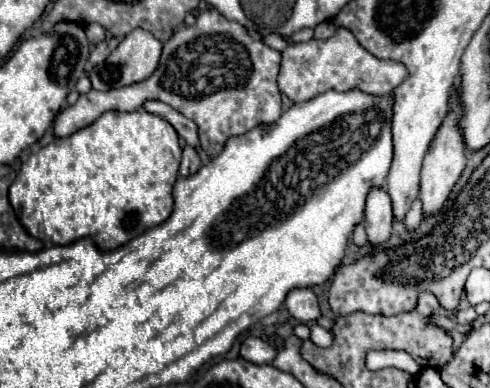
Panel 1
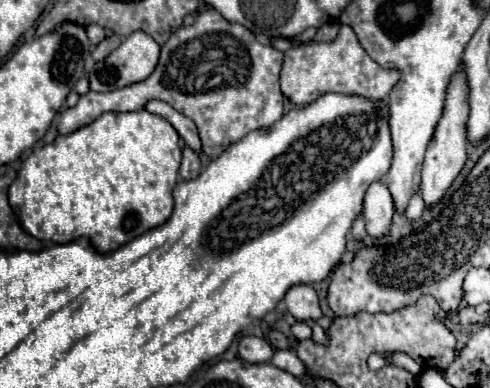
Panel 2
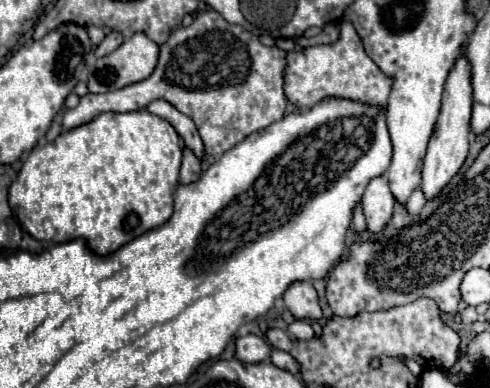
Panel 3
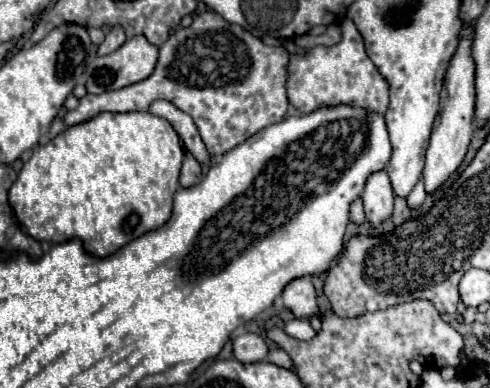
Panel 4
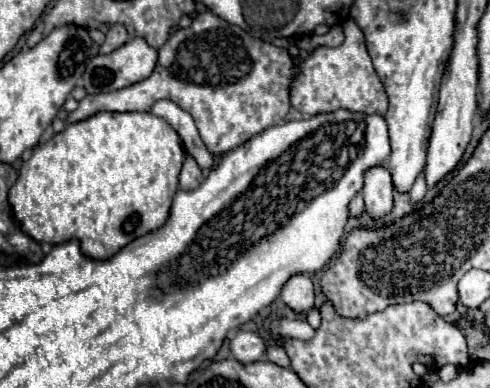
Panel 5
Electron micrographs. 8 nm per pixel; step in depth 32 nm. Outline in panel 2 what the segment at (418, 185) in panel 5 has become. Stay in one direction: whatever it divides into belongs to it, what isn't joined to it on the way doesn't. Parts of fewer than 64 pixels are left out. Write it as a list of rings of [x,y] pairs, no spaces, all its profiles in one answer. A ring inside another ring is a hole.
[[[416,194],[416,196],[410,200],[410,206],[408,206],[408,210],[406,210],[406,218],[410,220],[410,224],[416,224],[416,222],[420,220],[422,212],[424,212],[424,200],[422,200],[420,194]]]

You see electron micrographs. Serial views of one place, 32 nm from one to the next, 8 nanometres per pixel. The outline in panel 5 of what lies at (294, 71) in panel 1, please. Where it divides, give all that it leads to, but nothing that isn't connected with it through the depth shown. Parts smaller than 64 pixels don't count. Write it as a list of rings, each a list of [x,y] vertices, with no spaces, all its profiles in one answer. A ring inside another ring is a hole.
[[[346,20],[342,28],[344,42],[340,46],[320,46],[306,60],[294,58],[298,72],[290,84],[290,104],[308,116],[314,116],[318,112],[332,112],[338,108],[348,108],[352,112],[364,114],[384,114],[388,108],[388,96],[368,56],[364,36],[354,20]]]

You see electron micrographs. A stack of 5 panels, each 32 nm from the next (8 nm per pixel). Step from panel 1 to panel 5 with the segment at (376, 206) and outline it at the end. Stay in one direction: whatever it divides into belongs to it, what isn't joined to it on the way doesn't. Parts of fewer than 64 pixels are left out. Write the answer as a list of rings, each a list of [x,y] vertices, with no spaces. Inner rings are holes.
[[[384,166],[378,168],[370,168],[366,172],[366,180],[364,180],[364,206],[366,212],[370,214],[370,218],[378,220],[386,214],[390,214],[392,210],[392,178],[390,172]]]

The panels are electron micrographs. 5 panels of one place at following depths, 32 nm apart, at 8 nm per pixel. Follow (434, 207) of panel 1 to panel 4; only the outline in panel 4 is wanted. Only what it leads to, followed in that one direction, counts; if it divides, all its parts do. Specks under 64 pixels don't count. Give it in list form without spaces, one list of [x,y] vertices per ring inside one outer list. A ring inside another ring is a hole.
[[[466,28],[462,30],[462,40],[458,44],[456,56],[452,58],[452,64],[448,68],[442,96],[440,96],[440,112],[436,118],[436,124],[432,128],[430,144],[426,150],[426,164],[422,172],[422,182],[426,188],[426,194],[434,194],[462,164],[468,144],[472,138],[472,118],[474,118],[474,60],[470,56],[470,46],[472,46],[472,30]]]

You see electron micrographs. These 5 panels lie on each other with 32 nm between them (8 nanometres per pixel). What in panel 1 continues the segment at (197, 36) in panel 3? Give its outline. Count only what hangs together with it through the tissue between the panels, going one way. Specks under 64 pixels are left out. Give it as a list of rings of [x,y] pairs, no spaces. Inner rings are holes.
[[[208,8],[198,16],[194,26],[180,28],[164,44],[160,66],[148,80],[108,92],[90,90],[88,94],[80,94],[76,104],[66,106],[56,116],[54,136],[70,136],[92,124],[108,110],[138,110],[146,100],[154,98],[194,120],[198,126],[202,150],[208,156],[216,156],[224,148],[228,136],[244,134],[260,122],[272,124],[280,118],[282,102],[276,84],[278,68],[280,52],[258,40],[252,40],[244,26],[226,20],[216,8]]]

